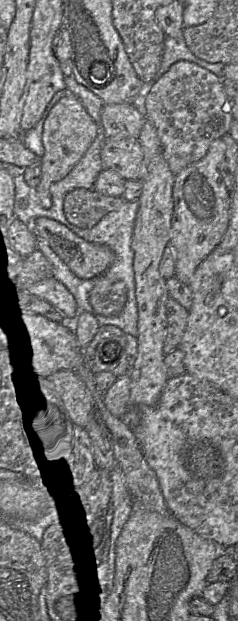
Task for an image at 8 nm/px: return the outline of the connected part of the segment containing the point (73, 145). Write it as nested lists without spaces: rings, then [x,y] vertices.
[[[73,93],[61,98],[50,110],[44,122],[42,135],[44,155],[41,158],[41,181],[36,186],[42,207],[51,207],[51,184],[63,179],[71,171],[96,138],[99,130],[100,125],[94,121],[80,99]]]

